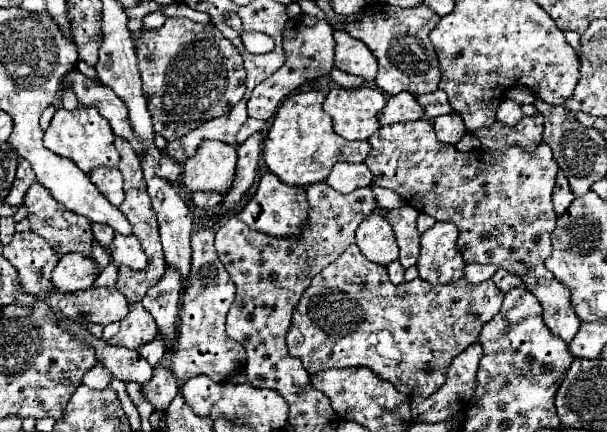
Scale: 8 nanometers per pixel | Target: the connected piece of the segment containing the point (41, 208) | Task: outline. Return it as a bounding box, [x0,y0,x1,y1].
[24,183,92,255]

